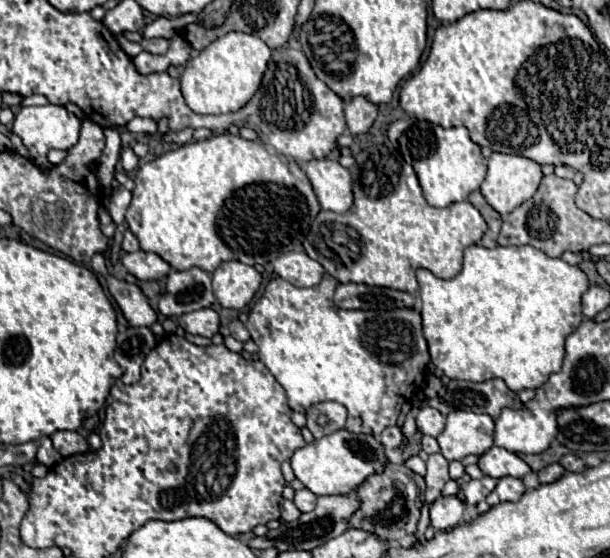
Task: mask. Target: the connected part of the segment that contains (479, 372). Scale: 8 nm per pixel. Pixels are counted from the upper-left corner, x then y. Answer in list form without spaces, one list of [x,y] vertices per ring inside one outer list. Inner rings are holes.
[[[468,246],[464,252],[464,266],[460,270],[458,276],[450,278],[450,280],[442,280],[436,278],[430,270],[418,268],[416,270],[416,278],[420,284],[420,298],[422,298],[422,332],[426,336],[428,348],[430,348],[430,358],[432,362],[452,380],[472,380],[472,382],[486,382],[492,378],[502,378],[506,382],[506,386],[514,392],[524,390],[524,388],[540,388],[550,374],[558,372],[562,368],[562,360],[564,360],[564,340],[568,334],[572,334],[580,322],[582,322],[582,306],[580,306],[580,298],[582,294],[588,290],[588,278],[586,274],[578,268],[572,266],[560,258],[550,258],[544,252],[530,248],[530,246],[496,246],[496,248],[484,248],[484,246]]]

